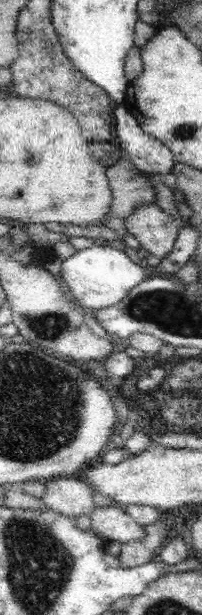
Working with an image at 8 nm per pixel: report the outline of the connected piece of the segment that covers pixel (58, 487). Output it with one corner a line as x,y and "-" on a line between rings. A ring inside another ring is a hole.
80,476
58,477
43,483
44,492
39,496
42,504
58,514
72,517
89,516
93,506
92,491

